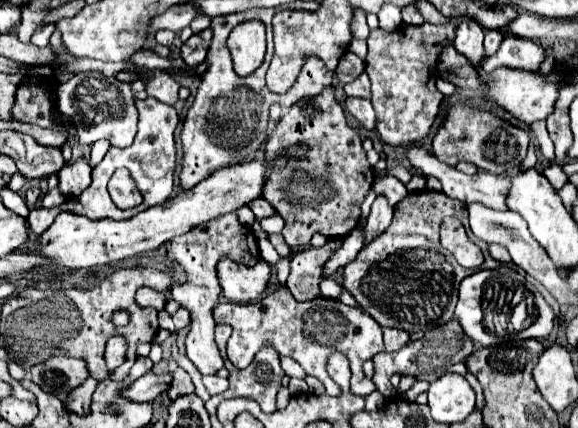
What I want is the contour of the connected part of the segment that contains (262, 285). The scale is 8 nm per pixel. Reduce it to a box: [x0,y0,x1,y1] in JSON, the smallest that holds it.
[218,258,272,304]

